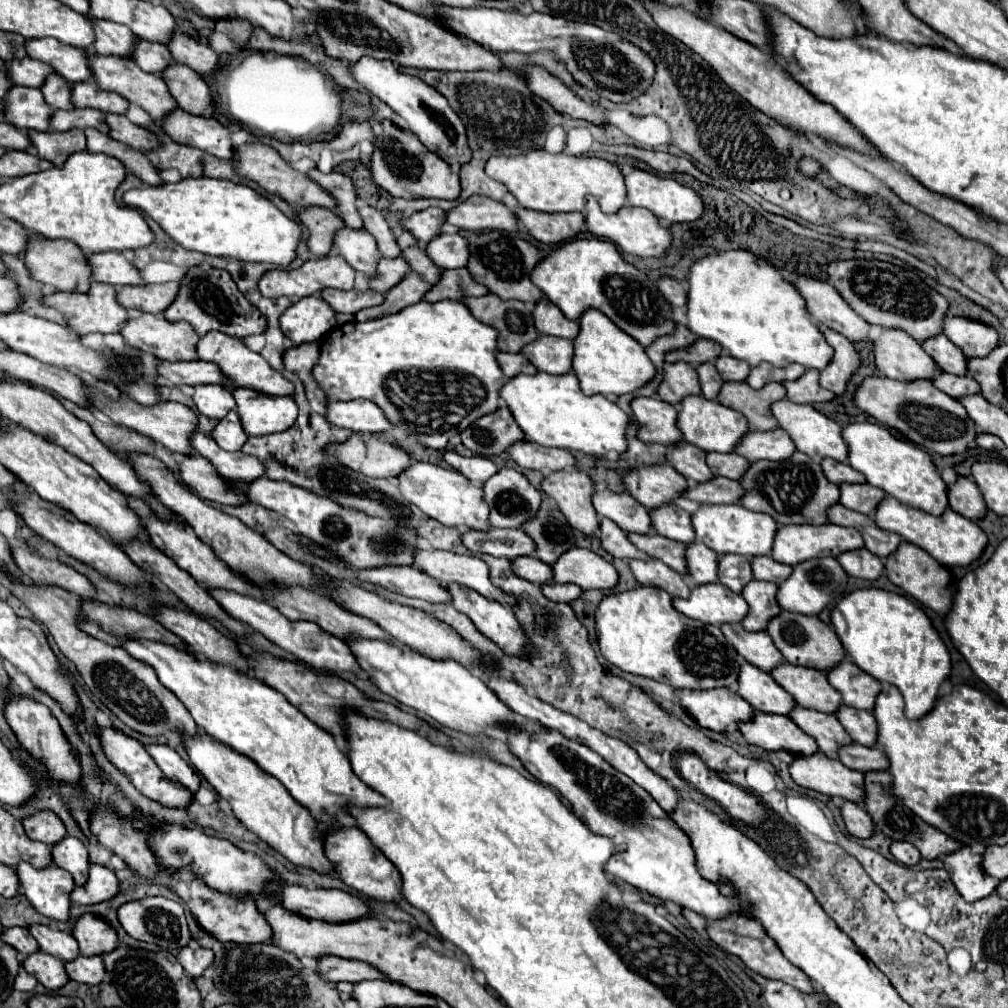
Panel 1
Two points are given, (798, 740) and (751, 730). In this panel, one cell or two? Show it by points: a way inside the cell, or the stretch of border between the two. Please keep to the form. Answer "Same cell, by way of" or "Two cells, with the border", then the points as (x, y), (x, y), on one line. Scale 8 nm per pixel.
Same cell, by way of (775, 740)

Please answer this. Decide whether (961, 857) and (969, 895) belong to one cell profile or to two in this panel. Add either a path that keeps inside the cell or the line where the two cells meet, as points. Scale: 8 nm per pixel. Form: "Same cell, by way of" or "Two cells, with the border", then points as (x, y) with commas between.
Same cell, by way of (968, 890)

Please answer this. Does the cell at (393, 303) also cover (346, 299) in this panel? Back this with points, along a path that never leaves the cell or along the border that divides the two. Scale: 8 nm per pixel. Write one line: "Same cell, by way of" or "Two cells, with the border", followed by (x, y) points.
Two cells, with the border (355, 315), (358, 314), (361, 310), (372, 308), (373, 306), (380, 306), (385, 301), (385, 295)

